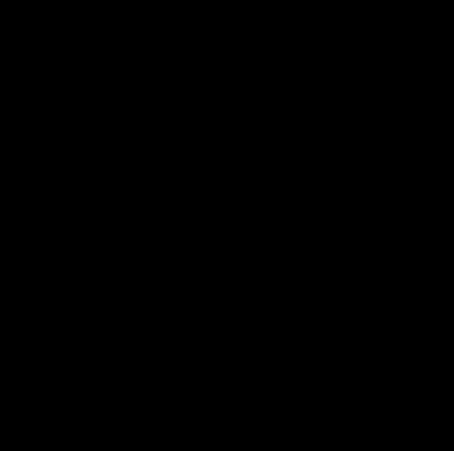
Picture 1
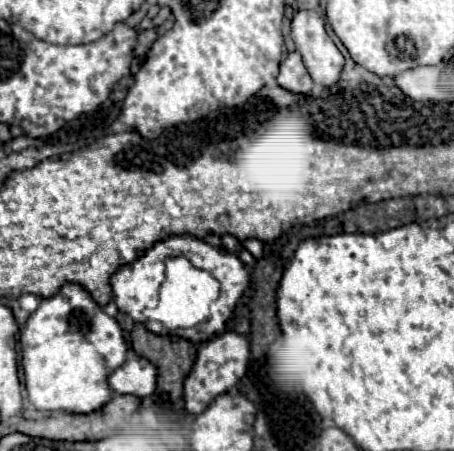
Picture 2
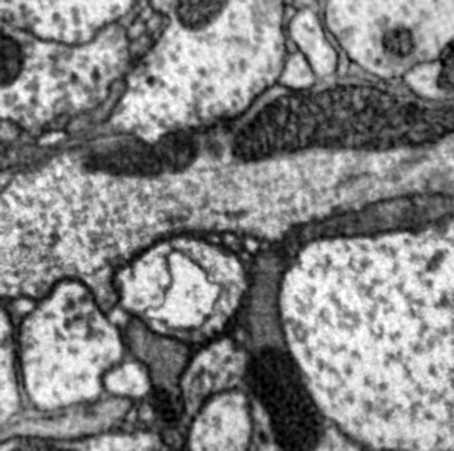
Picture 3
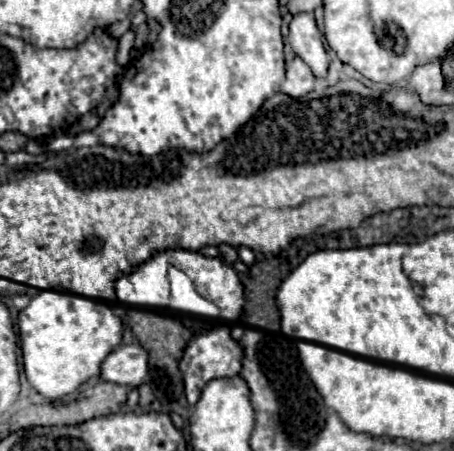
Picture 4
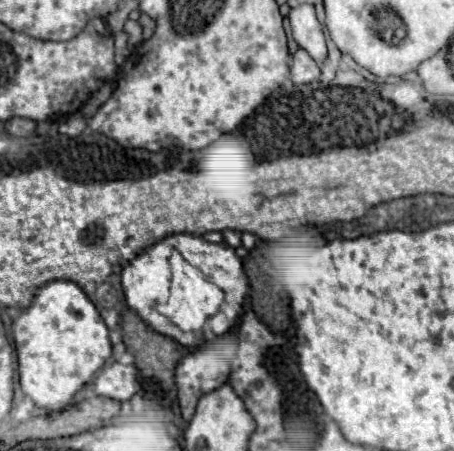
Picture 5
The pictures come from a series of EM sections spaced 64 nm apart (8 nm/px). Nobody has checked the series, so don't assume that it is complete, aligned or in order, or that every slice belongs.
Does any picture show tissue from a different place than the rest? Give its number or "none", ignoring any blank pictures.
none

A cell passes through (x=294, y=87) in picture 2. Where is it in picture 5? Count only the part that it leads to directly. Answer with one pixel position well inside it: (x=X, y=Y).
(x=304, y=71)

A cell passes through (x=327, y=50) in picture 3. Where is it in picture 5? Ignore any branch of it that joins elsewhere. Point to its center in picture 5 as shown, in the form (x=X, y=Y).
(x=309, y=34)

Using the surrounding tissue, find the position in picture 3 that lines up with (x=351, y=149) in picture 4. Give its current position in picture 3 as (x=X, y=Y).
(x=353, y=139)

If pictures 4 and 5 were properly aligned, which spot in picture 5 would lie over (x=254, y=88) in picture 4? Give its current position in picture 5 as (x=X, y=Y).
(x=256, y=80)

